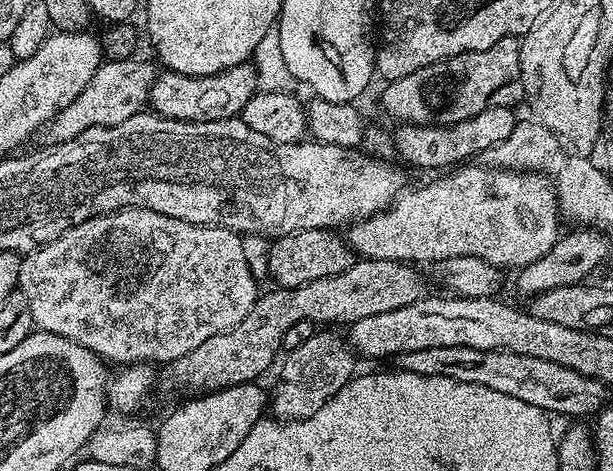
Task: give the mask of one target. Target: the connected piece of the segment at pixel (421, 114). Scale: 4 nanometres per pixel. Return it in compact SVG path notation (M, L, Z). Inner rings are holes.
M505 38L504 40L496 40L496 44L492 44L492 48L484 48L476 52L468 52L460 56L452 56L448 60L440 60L436 64L428 64L424 68L420 68L416 72L408 72L408 76L400 76L393 79L389 83L390 86L382 94L382 106L394 118L399 118L397 121L402 124L410 123L415 126L451 126L454 122L463 122L472 116L476 116L480 112L484 112L493 106L509 106L517 107L517 102L523 101L524 95L522 92L522 65L520 64L520 56L522 55L522 44L518 38Z

